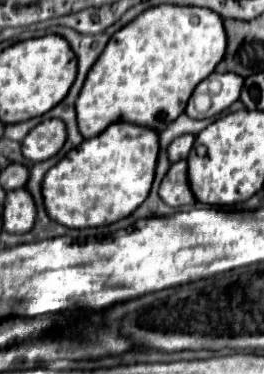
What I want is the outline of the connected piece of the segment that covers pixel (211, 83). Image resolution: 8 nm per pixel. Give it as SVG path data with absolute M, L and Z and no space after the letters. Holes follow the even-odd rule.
M211 73L207 79L203 79L203 83L199 83L199 87L195 87L185 113L193 119L213 117L223 109L227 109L231 103L235 103L241 95L241 89L243 89L243 77L233 73L223 73L223 75ZM197 95L207 95L211 99L211 107L205 113L197 113L197 107L195 107Z

